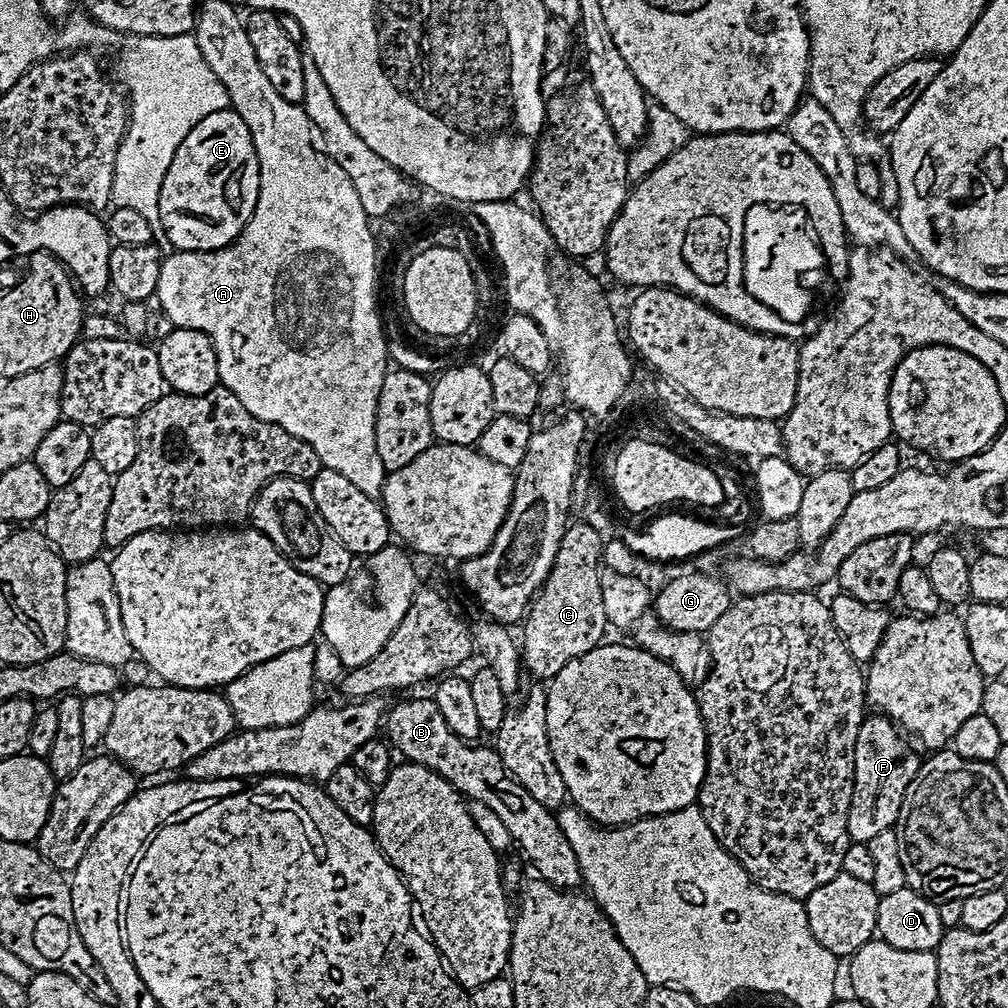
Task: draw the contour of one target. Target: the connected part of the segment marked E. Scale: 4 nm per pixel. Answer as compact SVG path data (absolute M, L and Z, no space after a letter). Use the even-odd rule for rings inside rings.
M231 107L206 114L206 118L202 118L202 122L198 122L198 126L194 126L186 138L182 138L182 146L178 146L174 162L170 162L166 178L162 178L158 198L159 227L164 227L169 242L173 244L171 247L181 252L213 252L225 248L236 239L254 214L259 189L260 163L246 122L242 122L240 115Z

